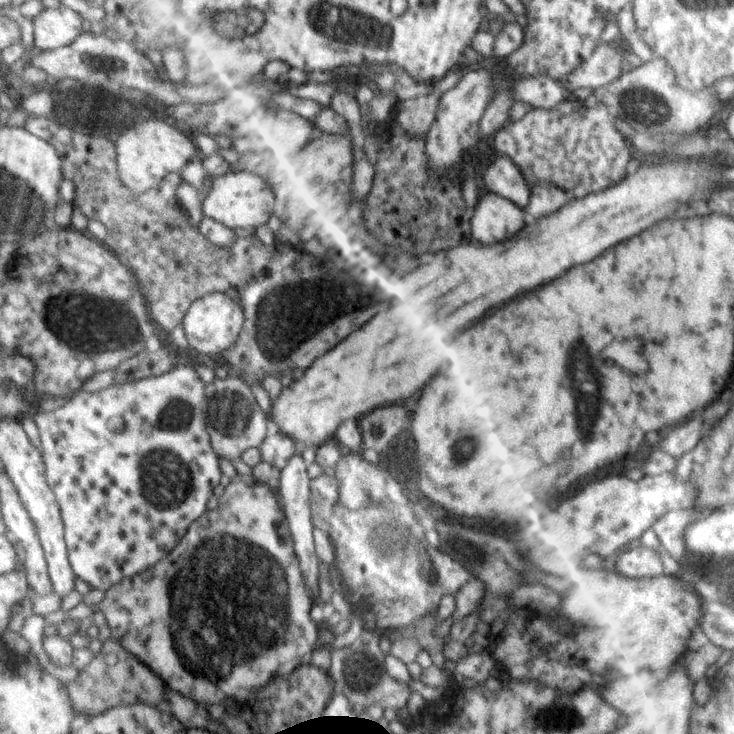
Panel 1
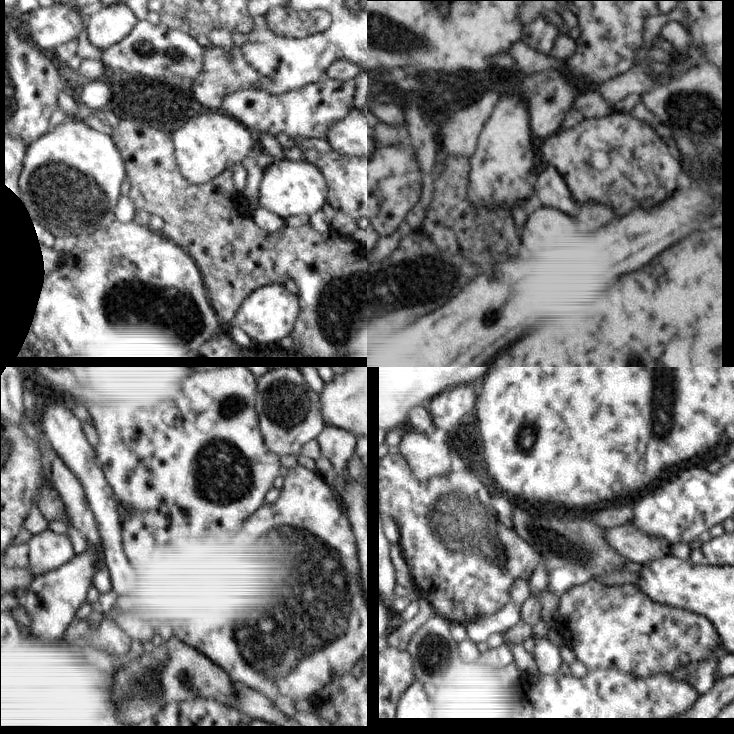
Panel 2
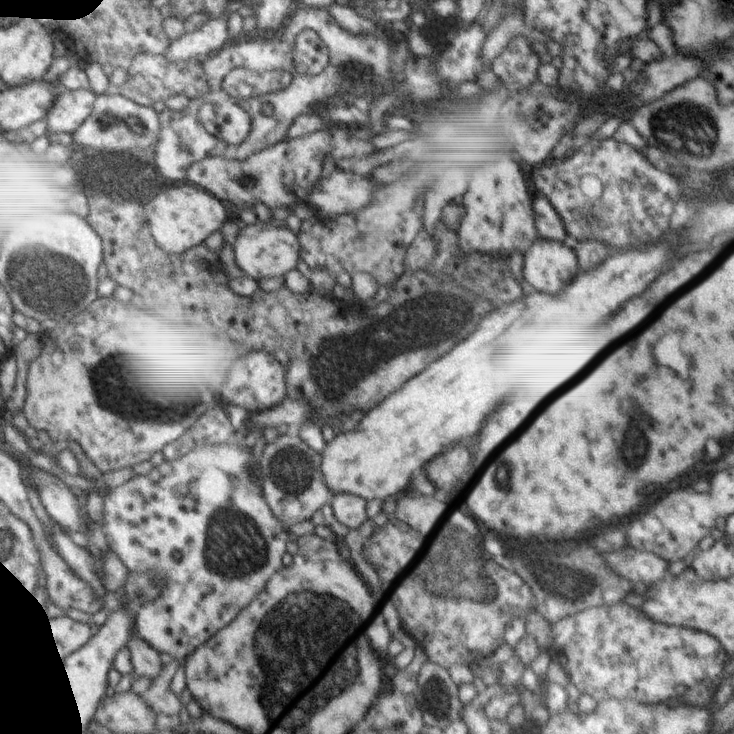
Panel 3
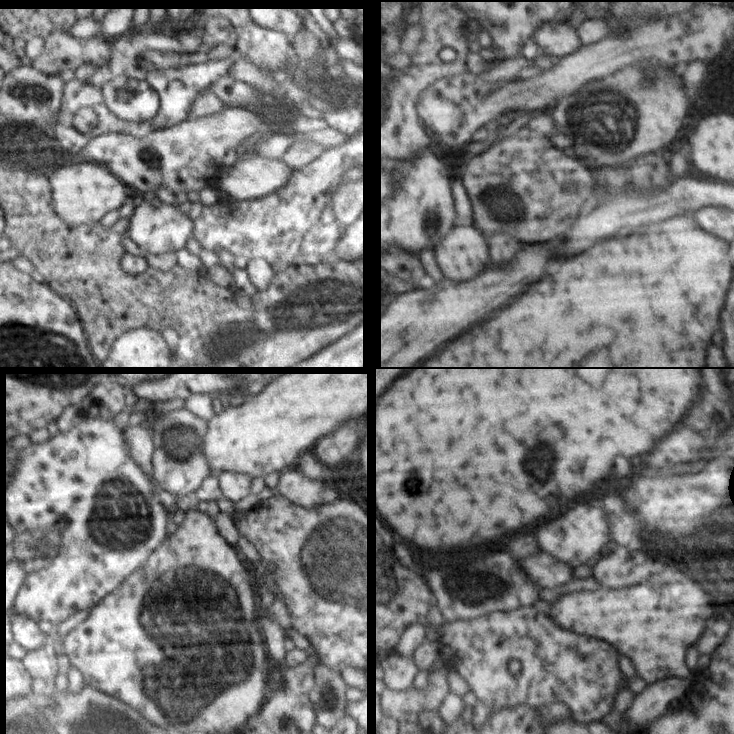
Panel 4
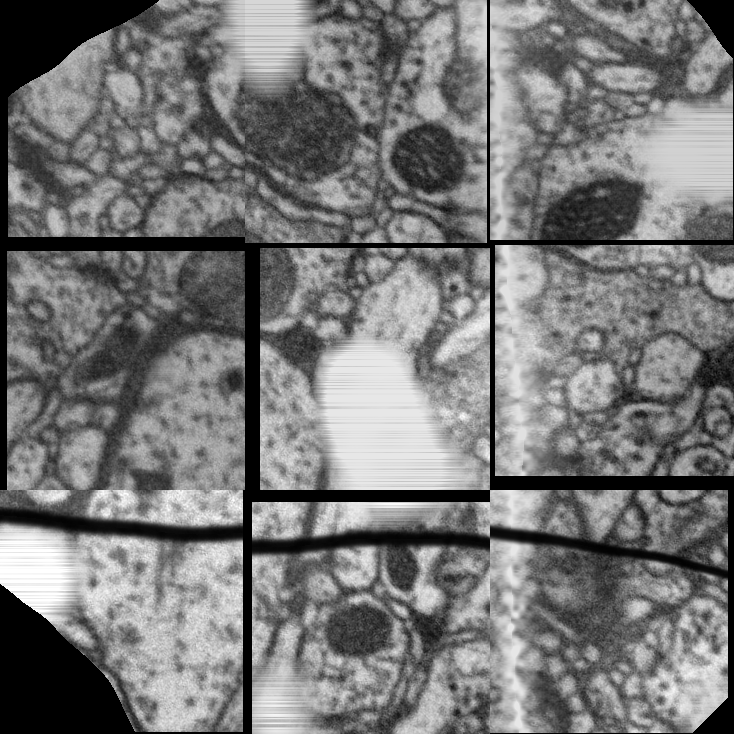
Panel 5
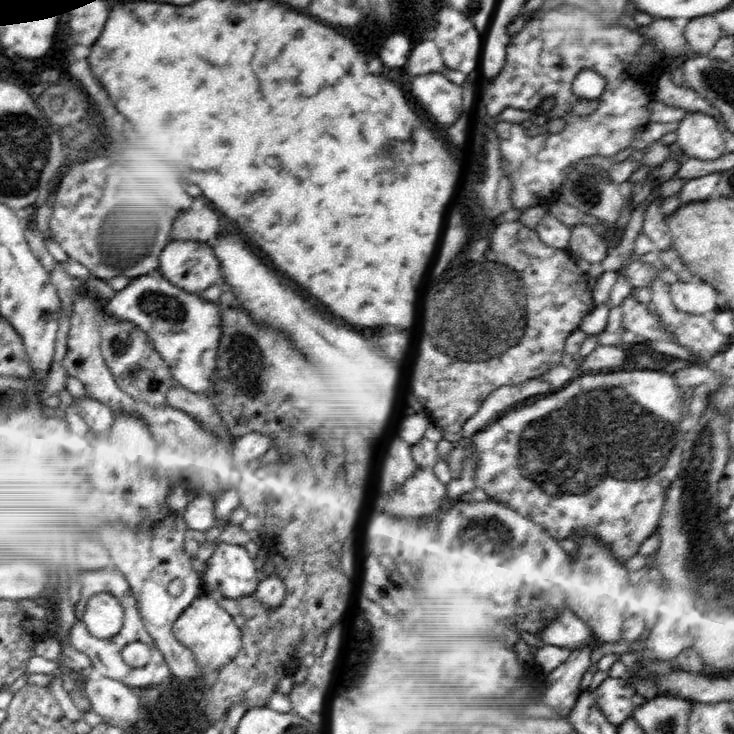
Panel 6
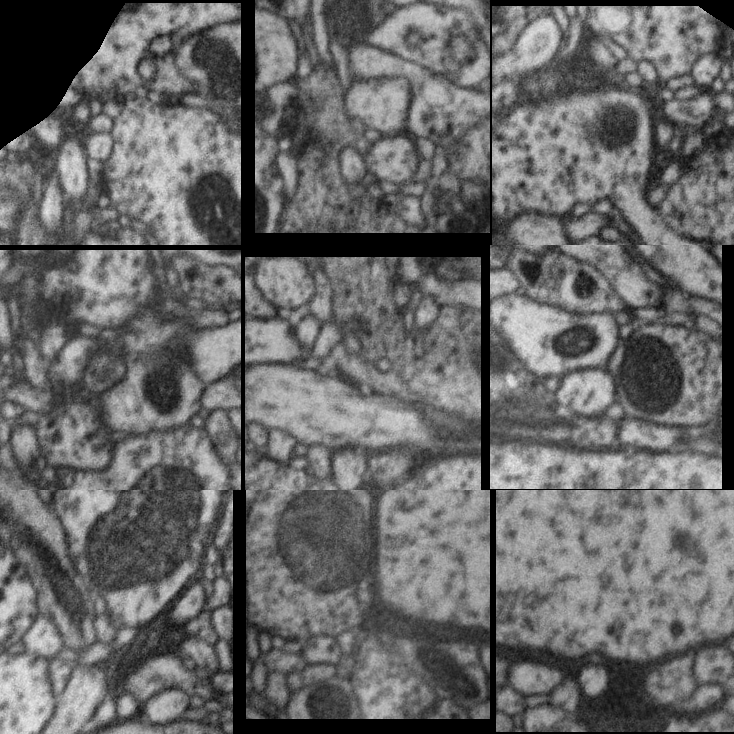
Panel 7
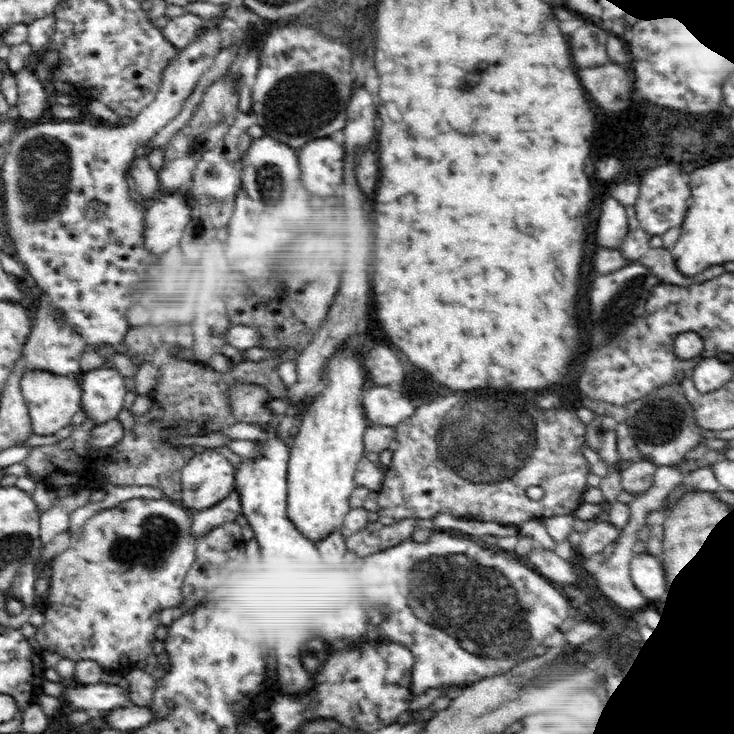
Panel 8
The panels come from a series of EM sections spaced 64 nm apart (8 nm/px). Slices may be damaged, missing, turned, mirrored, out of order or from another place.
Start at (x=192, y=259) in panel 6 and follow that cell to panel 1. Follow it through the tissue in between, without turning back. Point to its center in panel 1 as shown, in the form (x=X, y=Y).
(x=496, y=219)

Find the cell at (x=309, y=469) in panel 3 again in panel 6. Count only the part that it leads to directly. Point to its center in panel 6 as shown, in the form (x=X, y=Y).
(x=424, y=492)

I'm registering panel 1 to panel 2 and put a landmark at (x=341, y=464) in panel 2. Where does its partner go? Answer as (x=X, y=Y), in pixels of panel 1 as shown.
(x=286, y=474)

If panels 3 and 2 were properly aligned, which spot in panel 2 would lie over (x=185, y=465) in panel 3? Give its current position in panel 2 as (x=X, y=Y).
(x=184, y=391)

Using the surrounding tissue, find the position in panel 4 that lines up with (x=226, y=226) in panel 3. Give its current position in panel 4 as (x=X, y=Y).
(x=123, y=202)

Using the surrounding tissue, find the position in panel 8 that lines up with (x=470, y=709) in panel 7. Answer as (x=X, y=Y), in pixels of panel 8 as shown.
(x=653, y=288)

